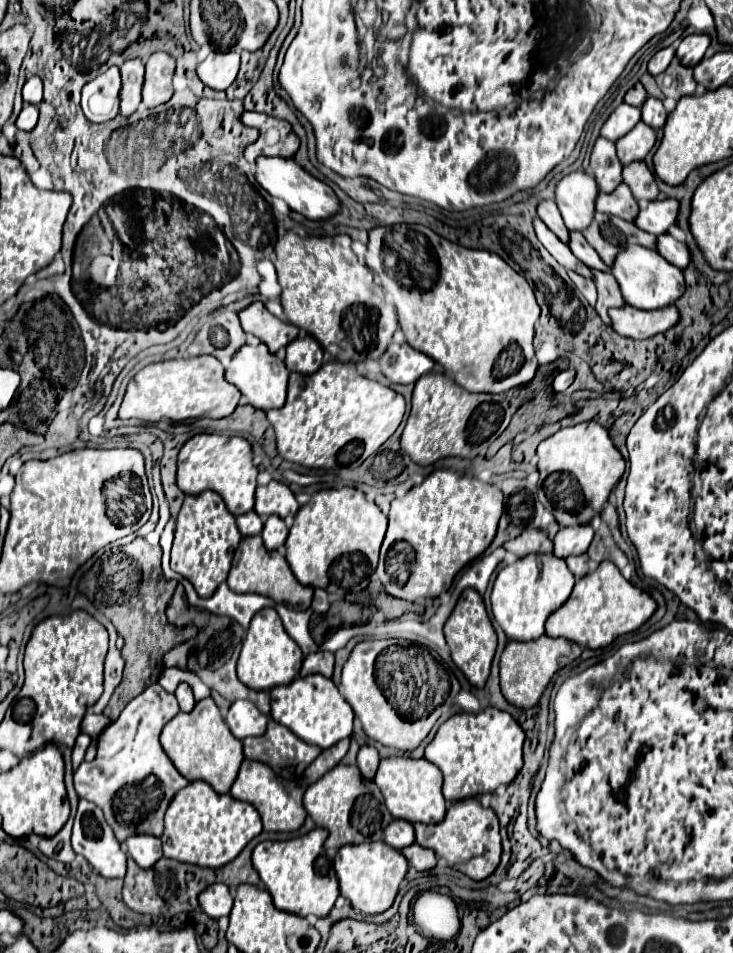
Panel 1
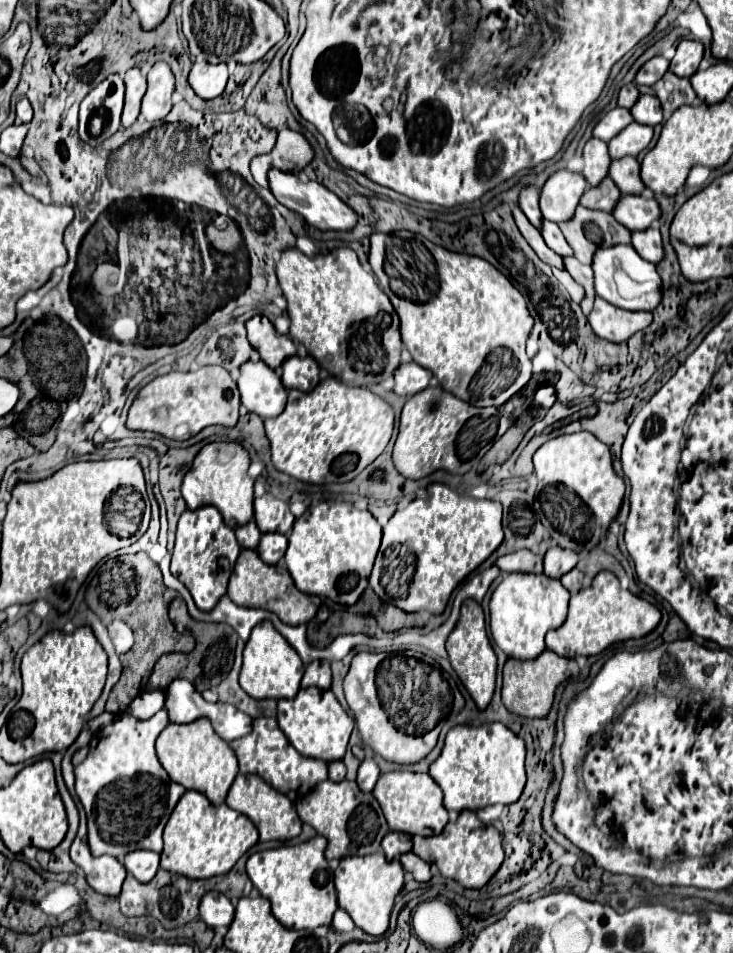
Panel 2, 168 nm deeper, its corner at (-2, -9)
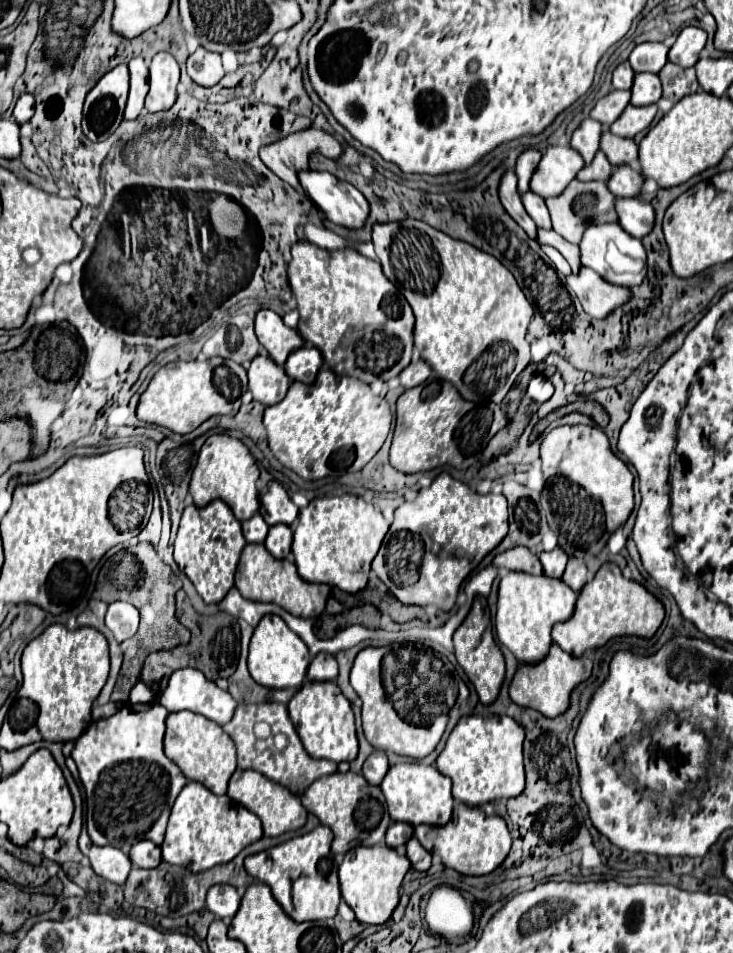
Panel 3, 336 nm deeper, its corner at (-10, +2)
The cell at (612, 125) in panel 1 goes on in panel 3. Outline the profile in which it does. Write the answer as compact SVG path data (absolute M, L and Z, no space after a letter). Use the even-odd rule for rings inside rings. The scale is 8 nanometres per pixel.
M613 90L611 94L603 96L595 104L595 108L591 110L589 116L593 120L601 122L605 128L609 128L619 118L619 114L623 114L623 110L629 106L629 102L631 102L631 92L627 92L627 90Z

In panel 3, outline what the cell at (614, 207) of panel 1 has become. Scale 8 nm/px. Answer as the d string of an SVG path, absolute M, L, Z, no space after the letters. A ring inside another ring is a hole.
M597 152L595 160L589 166L585 166L577 174L577 178L583 180L583 182L593 182L593 180L607 182L607 178L611 178L611 170L613 170L613 166L607 162L607 156L603 152Z

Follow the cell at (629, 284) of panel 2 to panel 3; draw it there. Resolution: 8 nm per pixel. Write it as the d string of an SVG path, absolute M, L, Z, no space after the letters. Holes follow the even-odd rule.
M619 224L589 226L583 234L579 248L583 266L595 270L601 278L611 284L633 288L641 286L643 278L647 276L647 252L643 250L643 244L637 238L631 238L631 234L627 234Z

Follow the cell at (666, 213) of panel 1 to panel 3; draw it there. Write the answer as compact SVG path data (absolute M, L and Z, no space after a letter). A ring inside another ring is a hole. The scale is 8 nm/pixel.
M619 166L615 168L607 186L617 198L639 198L643 182L645 182L643 176L635 172L631 166Z

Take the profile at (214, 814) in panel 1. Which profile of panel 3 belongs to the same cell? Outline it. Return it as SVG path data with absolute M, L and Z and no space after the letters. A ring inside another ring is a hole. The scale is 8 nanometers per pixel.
M187 782L173 804L161 850L165 862L183 866L191 872L203 872L233 860L245 846L253 844L261 836L263 826L259 818L245 806L239 806L239 802L233 802L229 796L213 794L197 782Z

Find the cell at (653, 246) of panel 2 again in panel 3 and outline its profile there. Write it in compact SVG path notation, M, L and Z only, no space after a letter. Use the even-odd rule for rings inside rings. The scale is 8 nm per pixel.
M617 198L615 208L619 212L619 224L635 238L643 238L655 226L655 210L651 204L639 198Z

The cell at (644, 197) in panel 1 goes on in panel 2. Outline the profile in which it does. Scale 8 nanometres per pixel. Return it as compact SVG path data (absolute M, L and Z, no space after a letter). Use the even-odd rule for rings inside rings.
M635 157L613 159L609 165L609 177L615 181L621 193L641 193L645 189L639 177L639 163Z

